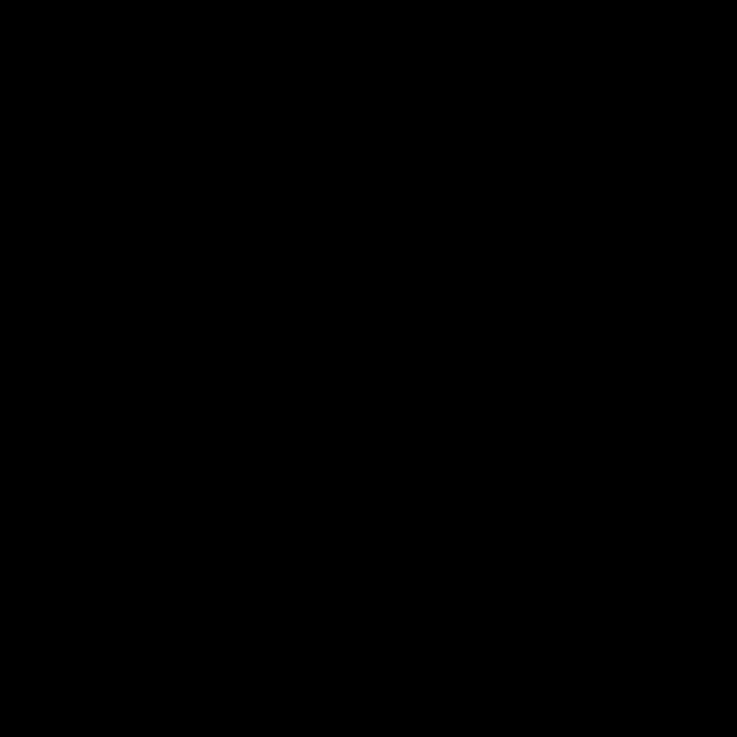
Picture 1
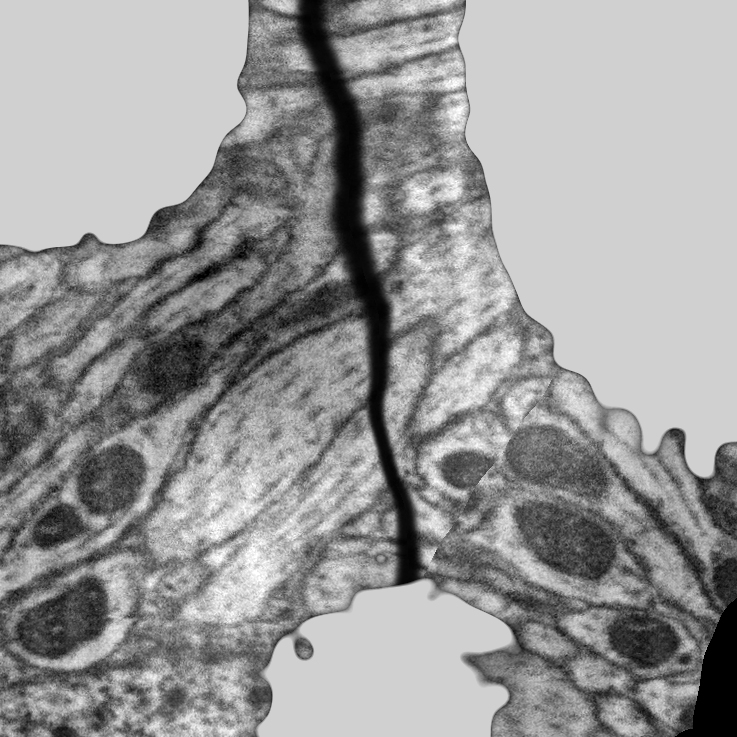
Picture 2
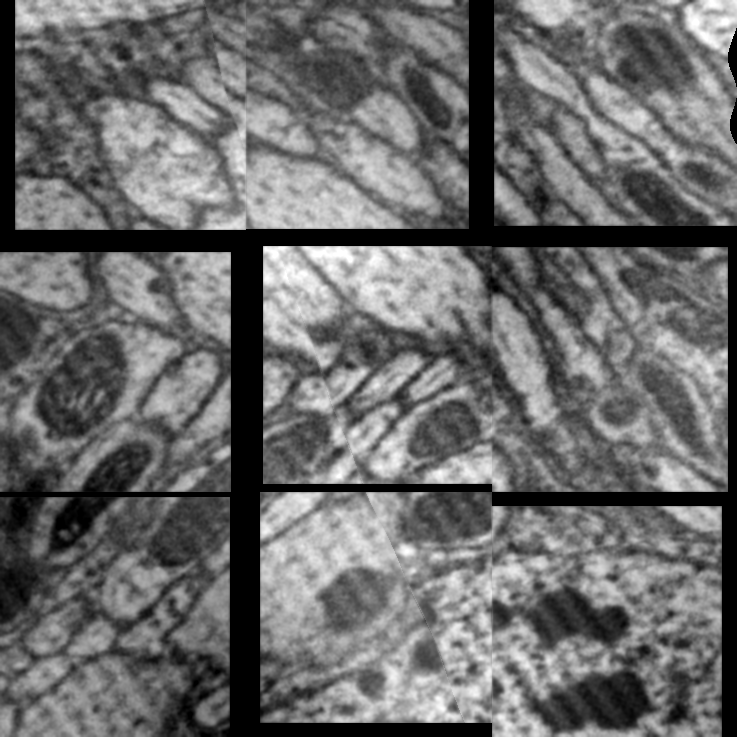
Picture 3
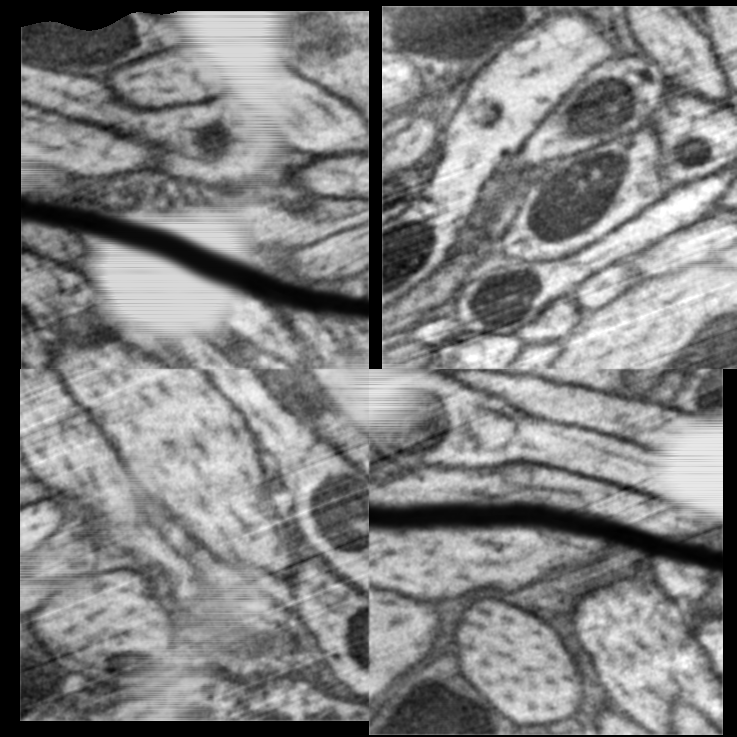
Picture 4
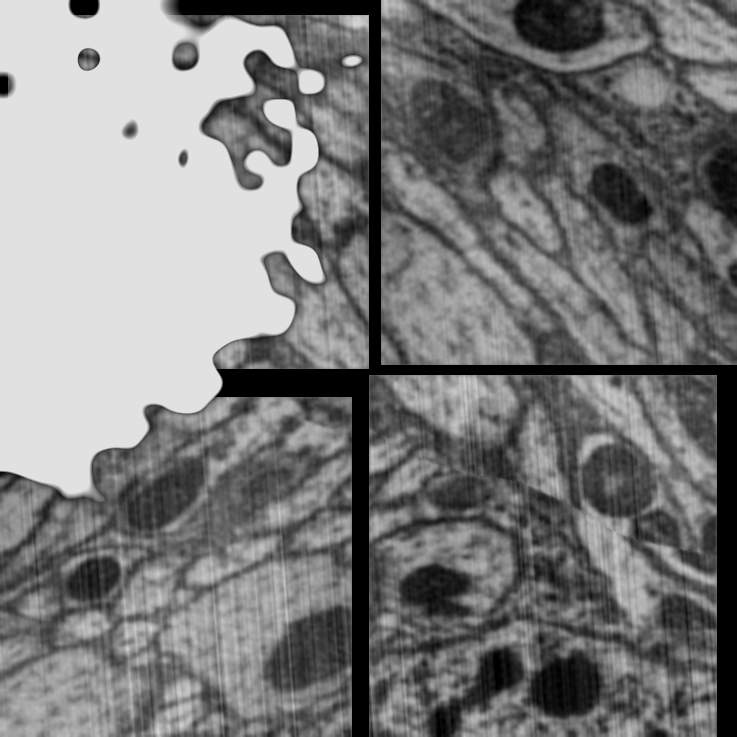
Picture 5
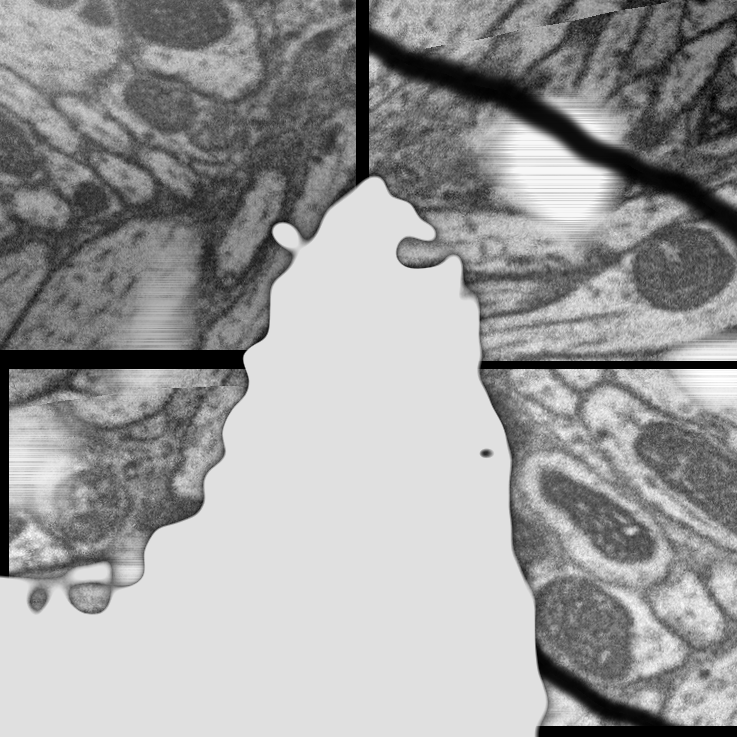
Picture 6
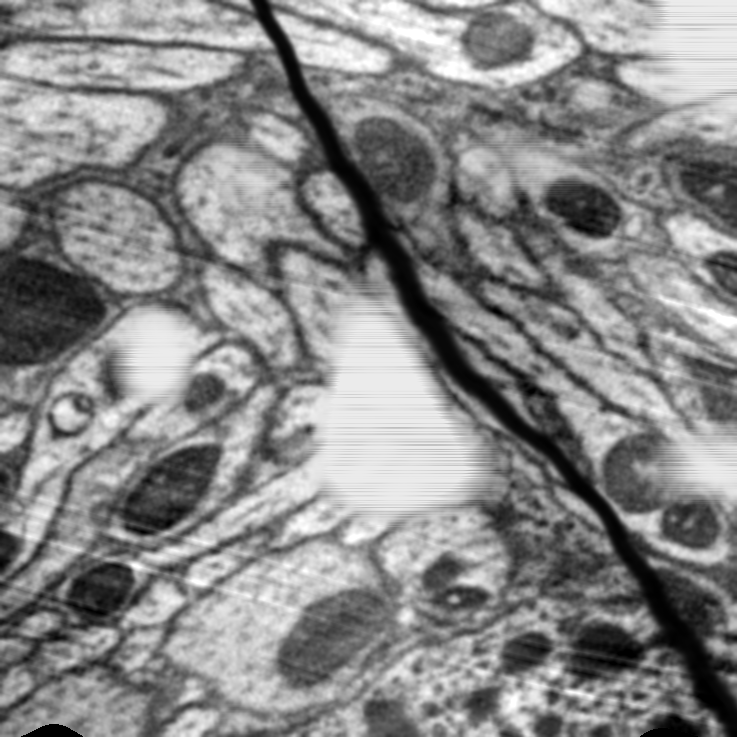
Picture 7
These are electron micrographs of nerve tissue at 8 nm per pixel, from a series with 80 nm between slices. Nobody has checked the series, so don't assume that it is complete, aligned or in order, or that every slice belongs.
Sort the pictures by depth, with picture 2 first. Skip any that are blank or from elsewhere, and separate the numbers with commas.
2, 4, 7, 5, 3, 6

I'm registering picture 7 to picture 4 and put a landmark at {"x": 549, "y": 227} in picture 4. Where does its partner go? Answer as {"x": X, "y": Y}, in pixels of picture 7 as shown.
{"x": 139, "y": 520}

